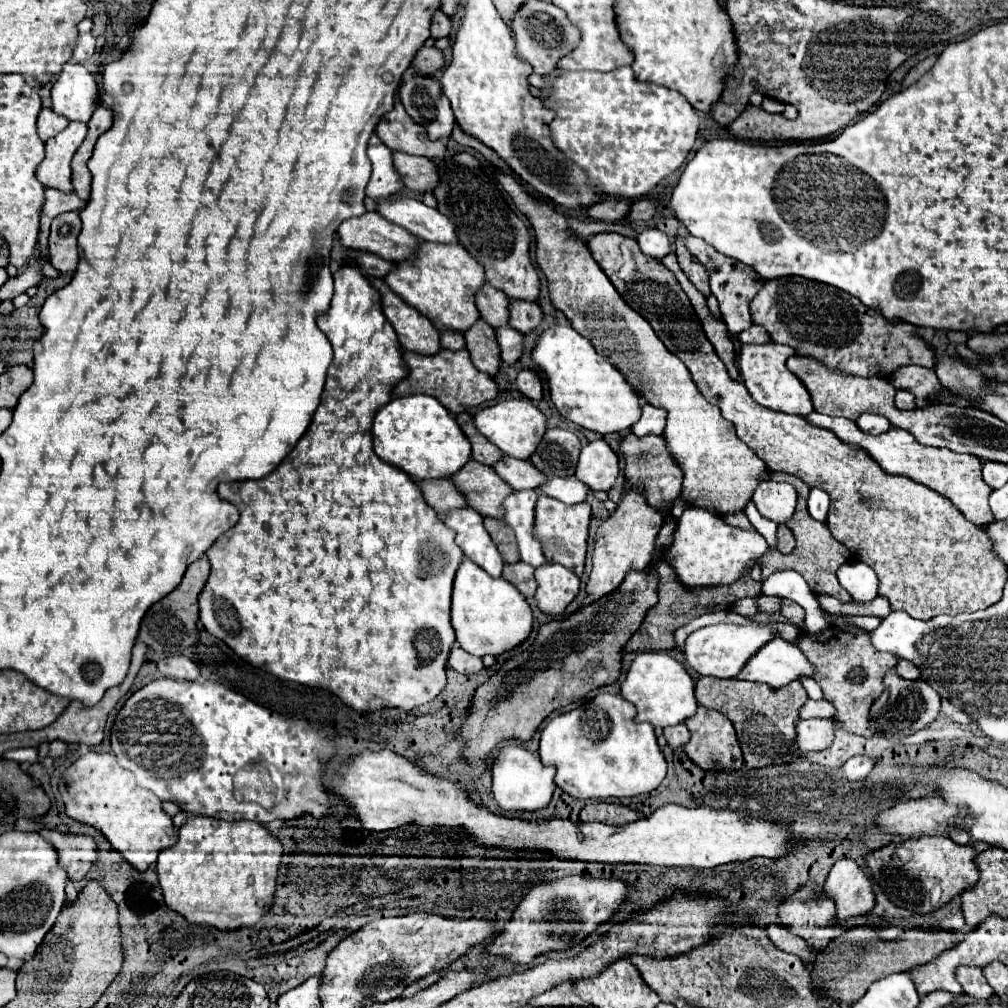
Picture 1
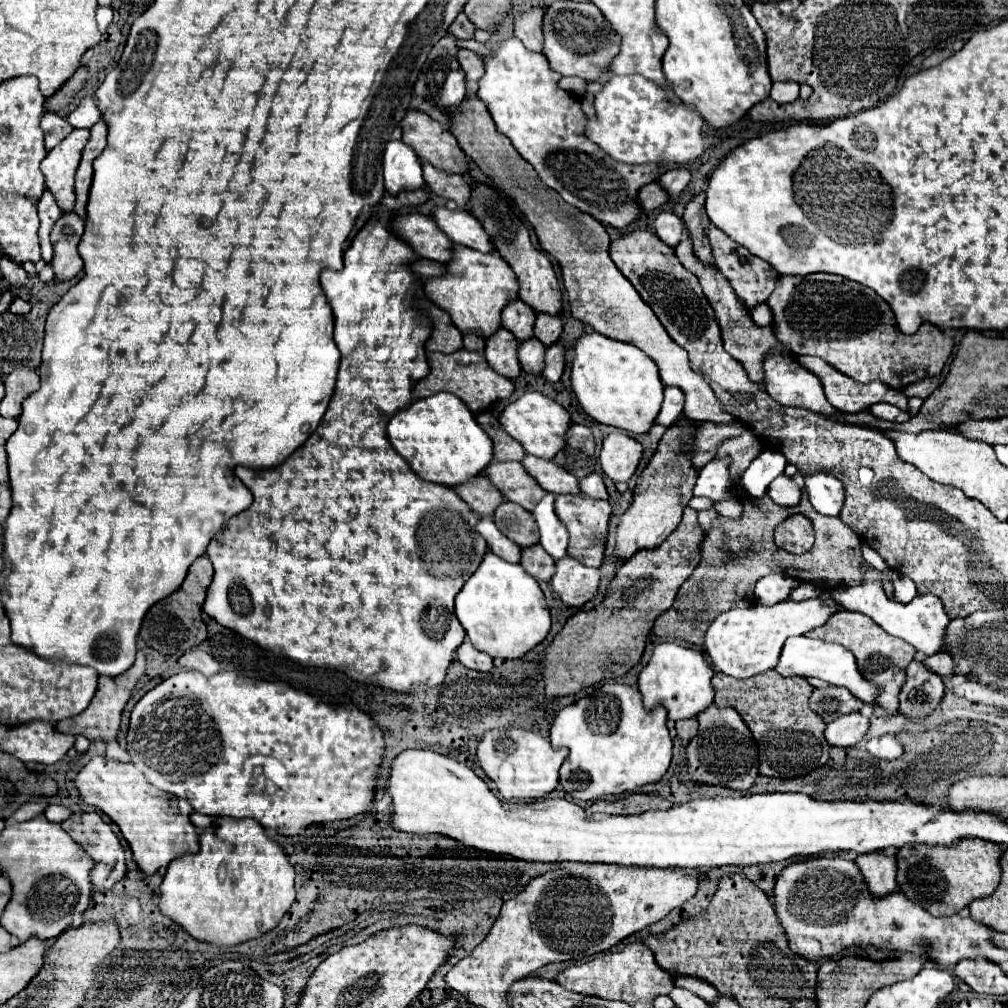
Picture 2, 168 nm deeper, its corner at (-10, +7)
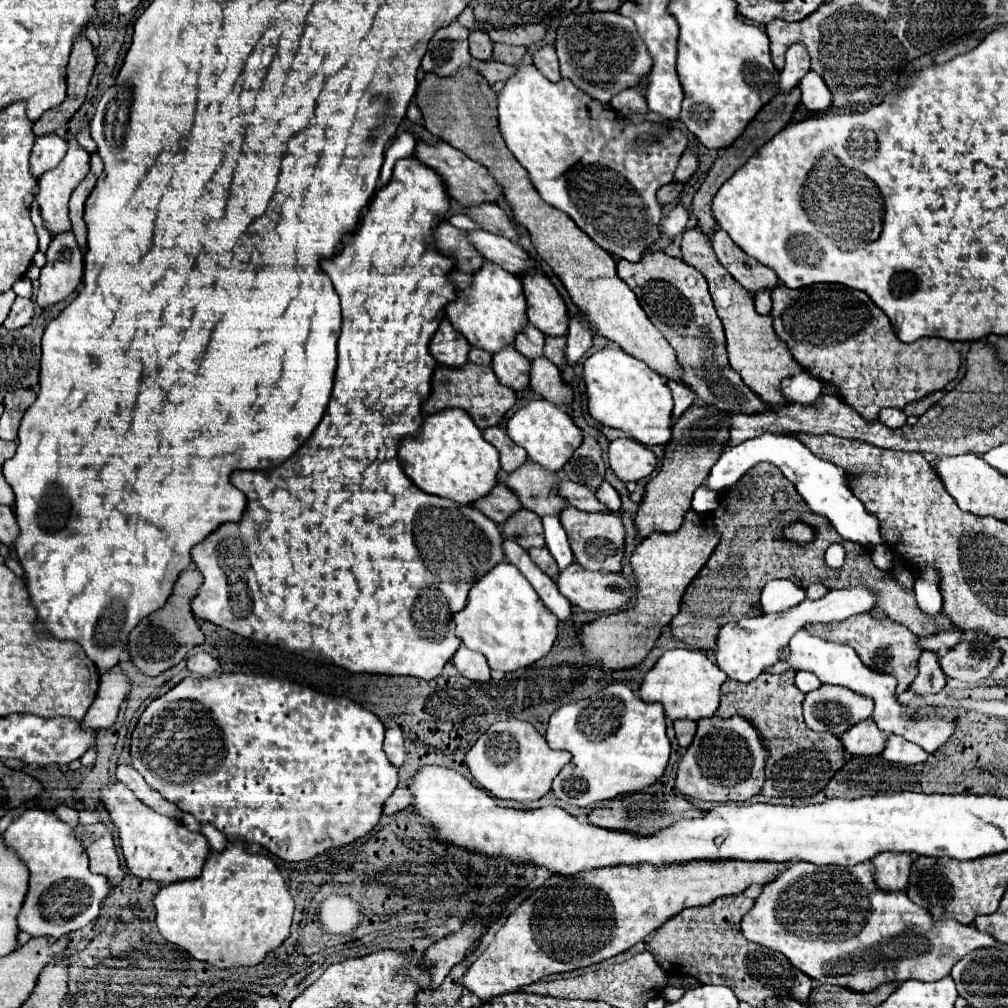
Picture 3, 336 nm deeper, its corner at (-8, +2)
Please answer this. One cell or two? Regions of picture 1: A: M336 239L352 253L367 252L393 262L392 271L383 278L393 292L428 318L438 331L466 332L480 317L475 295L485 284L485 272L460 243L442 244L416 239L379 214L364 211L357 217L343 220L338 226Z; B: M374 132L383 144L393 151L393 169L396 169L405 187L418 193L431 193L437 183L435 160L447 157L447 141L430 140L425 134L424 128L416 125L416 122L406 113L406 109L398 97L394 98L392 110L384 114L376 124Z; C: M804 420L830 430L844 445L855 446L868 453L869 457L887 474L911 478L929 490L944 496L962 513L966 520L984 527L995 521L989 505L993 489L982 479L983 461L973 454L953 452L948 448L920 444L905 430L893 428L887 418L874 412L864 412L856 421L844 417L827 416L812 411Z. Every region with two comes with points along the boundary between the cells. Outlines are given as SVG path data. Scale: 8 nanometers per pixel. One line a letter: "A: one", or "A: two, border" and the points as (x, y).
A: two, border (419, 241), (414, 254), (400, 261), (393, 262)
B: two, border (393, 151), (399, 150), (414, 155), (424, 155), (434, 160)
C: two, border (855, 421), (867, 433), (879, 433), (891, 427)

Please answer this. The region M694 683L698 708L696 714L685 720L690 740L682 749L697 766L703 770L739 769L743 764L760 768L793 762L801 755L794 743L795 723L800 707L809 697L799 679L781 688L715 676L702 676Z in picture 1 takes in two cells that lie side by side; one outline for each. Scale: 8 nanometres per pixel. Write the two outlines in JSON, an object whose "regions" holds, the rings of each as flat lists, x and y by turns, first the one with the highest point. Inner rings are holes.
{"regions":[[[702,676,700,680,694,680,694,683,698,705,717,710,731,720,741,746,744,763,748,767,760,768,772,764,793,762,801,755,794,743,795,723,799,719,800,707,806,703,806,700,809,700,809,697,799,679,786,686,781,686,781,688,772,688,765,683,737,681,735,678,721,679,715,678,715,676]],[[698,705,696,714,686,719,685,723,690,730,690,740,682,749,697,766,703,770,716,770,722,768,739,769,745,764,734,725,727,716,717,710]]]}

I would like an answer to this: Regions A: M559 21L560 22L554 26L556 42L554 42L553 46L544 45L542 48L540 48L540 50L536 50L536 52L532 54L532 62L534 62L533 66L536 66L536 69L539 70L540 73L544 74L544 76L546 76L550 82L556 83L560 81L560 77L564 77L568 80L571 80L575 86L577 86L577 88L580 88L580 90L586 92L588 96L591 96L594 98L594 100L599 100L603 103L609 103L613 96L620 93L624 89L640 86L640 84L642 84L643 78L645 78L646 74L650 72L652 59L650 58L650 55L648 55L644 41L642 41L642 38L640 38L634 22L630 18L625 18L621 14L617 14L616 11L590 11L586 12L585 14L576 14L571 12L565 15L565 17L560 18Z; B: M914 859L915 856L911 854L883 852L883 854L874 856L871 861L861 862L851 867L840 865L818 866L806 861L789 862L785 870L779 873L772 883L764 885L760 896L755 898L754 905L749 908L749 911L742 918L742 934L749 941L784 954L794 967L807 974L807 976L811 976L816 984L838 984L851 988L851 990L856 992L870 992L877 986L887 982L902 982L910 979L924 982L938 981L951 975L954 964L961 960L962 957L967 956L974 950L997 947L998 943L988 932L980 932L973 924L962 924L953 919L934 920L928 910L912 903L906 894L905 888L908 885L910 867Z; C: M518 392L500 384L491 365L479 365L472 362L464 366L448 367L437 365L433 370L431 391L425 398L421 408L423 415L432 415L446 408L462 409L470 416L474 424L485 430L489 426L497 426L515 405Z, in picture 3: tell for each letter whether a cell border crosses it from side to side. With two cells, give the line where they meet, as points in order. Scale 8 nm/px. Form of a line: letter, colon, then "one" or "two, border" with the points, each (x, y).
A: two, border (554, 46), (558, 61), (561, 76)
B: two, border (869, 861), (873, 867), (873, 881), (880, 889), (884, 891), (904, 891)
C: one

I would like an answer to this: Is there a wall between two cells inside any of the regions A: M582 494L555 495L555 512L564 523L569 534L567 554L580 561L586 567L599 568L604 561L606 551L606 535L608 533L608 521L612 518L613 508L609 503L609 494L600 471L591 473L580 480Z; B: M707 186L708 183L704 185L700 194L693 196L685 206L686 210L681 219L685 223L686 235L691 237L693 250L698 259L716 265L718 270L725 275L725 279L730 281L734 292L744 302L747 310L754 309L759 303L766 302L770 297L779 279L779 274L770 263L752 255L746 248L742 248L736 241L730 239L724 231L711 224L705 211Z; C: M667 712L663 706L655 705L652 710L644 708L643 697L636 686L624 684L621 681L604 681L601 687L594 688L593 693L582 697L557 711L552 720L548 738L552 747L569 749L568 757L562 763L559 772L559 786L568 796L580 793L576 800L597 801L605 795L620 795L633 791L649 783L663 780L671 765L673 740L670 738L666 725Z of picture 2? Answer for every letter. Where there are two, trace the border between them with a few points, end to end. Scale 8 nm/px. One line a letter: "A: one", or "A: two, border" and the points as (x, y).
A: two, border (582, 494), (595, 498), (608, 500)
B: two, border (711, 224), (706, 235), (713, 263)
C: one

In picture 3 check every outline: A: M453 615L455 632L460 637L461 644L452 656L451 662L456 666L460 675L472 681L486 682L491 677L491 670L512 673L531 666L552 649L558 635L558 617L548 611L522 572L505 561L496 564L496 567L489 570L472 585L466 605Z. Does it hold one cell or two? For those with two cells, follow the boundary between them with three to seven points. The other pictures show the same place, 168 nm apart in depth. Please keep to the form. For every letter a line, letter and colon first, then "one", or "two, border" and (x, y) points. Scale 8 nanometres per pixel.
A: two, border (461, 644), (463, 643), (470, 649), (479, 651), (491, 669)

